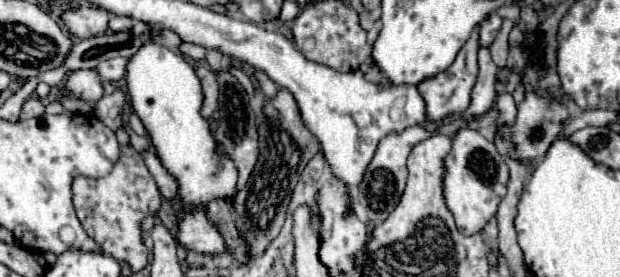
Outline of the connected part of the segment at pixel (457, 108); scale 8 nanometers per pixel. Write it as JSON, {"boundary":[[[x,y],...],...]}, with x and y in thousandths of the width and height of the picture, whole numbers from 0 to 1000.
{"boundary":[[[773,97],[763,105],[760,134],[744,170],[744,184],[737,191],[737,213],[731,220],[731,235],[724,249],[711,256],[702,278],[692,278],[673,307],[679,350],[689,372],[689,430],[711,437],[724,408],[750,408],[753,401],[753,386],[760,372],[760,321],[769,285],[769,177],[773,177]]]}

